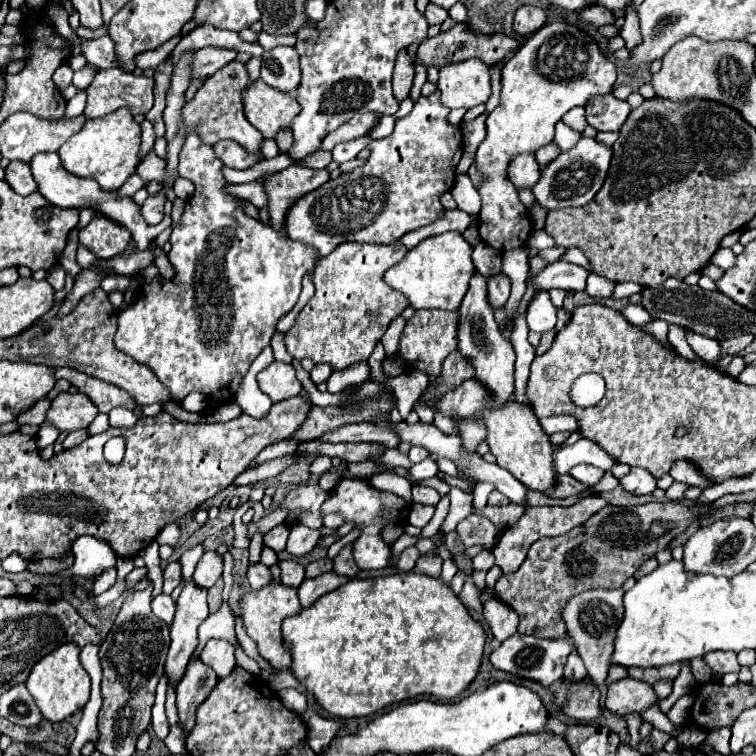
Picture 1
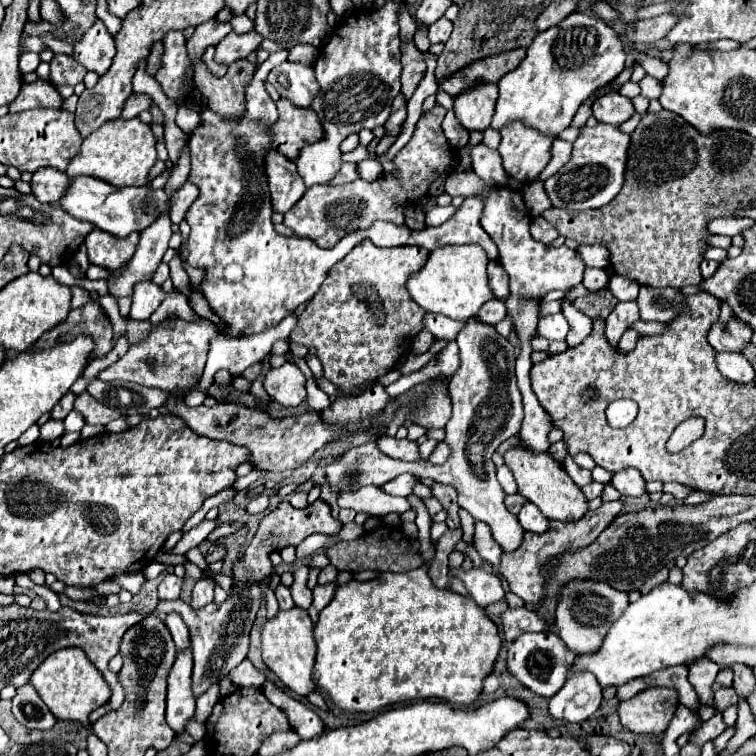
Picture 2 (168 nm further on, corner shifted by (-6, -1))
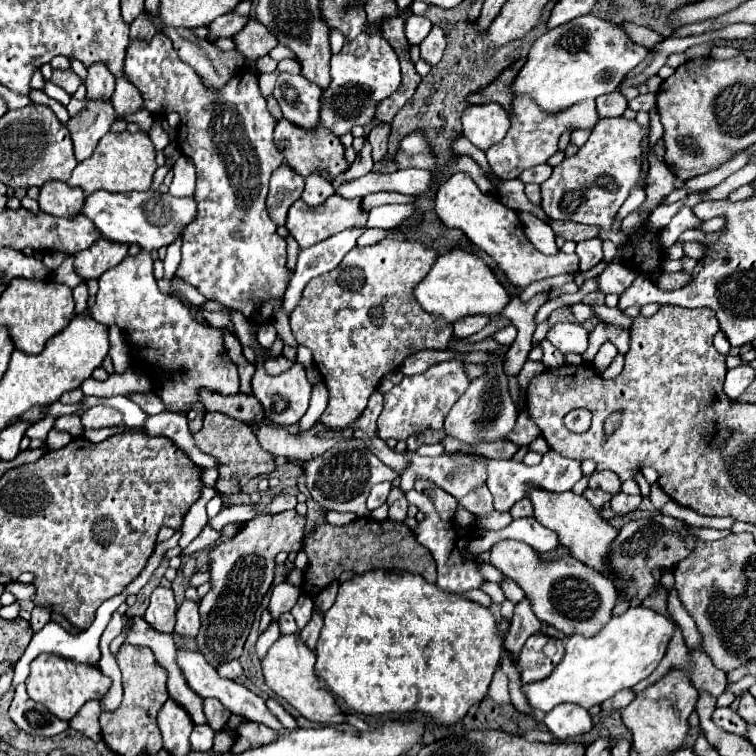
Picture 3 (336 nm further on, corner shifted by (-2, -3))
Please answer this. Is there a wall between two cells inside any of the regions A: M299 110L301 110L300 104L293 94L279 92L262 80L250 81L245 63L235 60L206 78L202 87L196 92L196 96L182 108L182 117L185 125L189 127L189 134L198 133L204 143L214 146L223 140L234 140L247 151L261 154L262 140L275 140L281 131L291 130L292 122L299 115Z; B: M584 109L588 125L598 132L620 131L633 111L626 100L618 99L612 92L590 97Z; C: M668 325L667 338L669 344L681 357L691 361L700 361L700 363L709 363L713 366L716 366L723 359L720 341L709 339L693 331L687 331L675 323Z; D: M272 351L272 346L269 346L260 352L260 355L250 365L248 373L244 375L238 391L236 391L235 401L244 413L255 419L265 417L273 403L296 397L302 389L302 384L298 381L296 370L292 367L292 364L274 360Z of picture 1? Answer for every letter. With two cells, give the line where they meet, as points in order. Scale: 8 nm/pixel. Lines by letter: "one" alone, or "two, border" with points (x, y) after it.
A: two, border (252, 83), (241, 93), (242, 108), (247, 120), (263, 138)
B: one
C: two, border (687, 331), (684, 335), (687, 344), (706, 362)
D: two, border (275, 360), (272, 360), (256, 376), (257, 385), (273, 402)

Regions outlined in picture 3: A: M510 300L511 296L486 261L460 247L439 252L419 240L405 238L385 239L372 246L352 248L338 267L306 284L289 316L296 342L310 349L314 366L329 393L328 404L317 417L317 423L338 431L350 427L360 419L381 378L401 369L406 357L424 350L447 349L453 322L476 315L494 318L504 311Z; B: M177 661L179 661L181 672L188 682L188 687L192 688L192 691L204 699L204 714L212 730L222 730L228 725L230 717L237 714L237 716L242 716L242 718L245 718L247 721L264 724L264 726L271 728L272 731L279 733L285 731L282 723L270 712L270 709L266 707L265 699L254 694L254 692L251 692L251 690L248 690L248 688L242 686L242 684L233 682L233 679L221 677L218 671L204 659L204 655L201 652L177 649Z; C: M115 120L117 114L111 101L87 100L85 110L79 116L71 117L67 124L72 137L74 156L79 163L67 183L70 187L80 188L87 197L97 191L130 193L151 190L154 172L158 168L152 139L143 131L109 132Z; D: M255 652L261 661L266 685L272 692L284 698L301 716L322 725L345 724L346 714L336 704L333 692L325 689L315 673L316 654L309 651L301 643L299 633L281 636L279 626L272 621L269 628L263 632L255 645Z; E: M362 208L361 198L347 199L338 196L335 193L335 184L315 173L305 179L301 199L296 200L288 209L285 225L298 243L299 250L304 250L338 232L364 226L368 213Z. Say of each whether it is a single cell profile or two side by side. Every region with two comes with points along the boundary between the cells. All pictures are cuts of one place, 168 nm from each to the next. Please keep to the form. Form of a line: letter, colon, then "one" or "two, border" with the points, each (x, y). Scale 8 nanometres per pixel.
A: two, border (440, 252), (430, 269), (415, 286), (413, 293), (415, 300), (424, 309), (452, 323)
B: two, border (204, 699), (206, 697), (216, 698), (232, 714)
C: two, border (108, 130), (100, 138), (91, 154), (79, 163)
D: two, border (280, 637), (273, 642), (261, 661)
E: two, border (335, 193), (330, 195), (323, 203), (314, 207), (308, 206), (301, 198)

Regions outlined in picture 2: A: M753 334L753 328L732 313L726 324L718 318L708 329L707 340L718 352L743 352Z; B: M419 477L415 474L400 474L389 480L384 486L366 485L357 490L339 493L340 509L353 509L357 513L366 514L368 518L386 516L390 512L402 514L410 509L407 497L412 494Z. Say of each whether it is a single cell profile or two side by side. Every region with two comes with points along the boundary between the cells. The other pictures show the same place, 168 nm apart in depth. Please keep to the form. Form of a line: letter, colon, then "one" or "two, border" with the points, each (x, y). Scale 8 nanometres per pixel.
A: one
B: two, border (381, 487), (386, 493), (406, 497)

